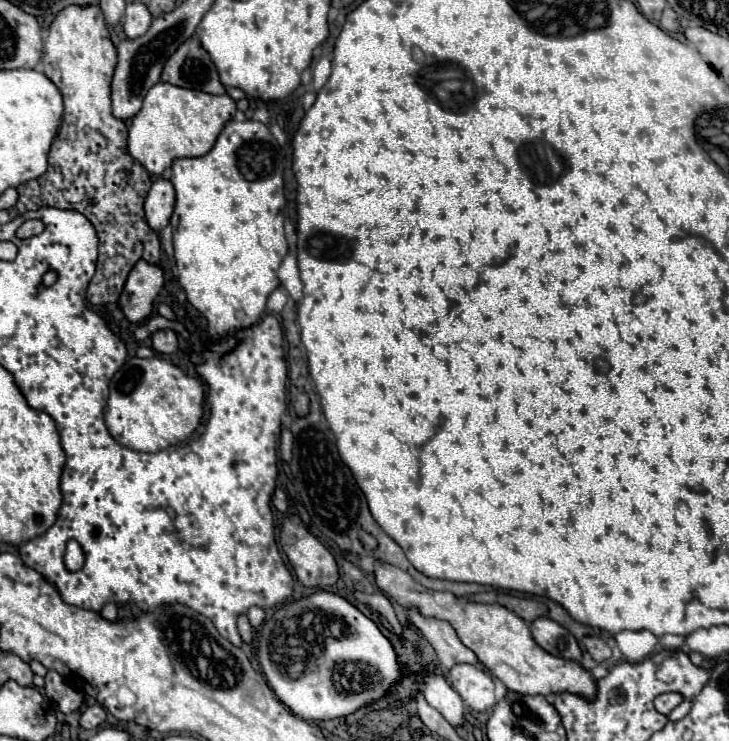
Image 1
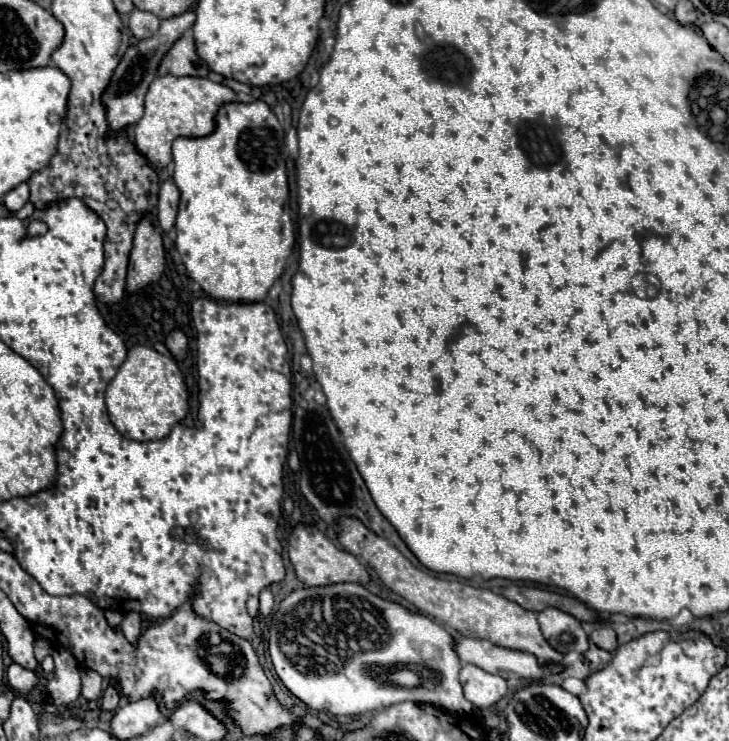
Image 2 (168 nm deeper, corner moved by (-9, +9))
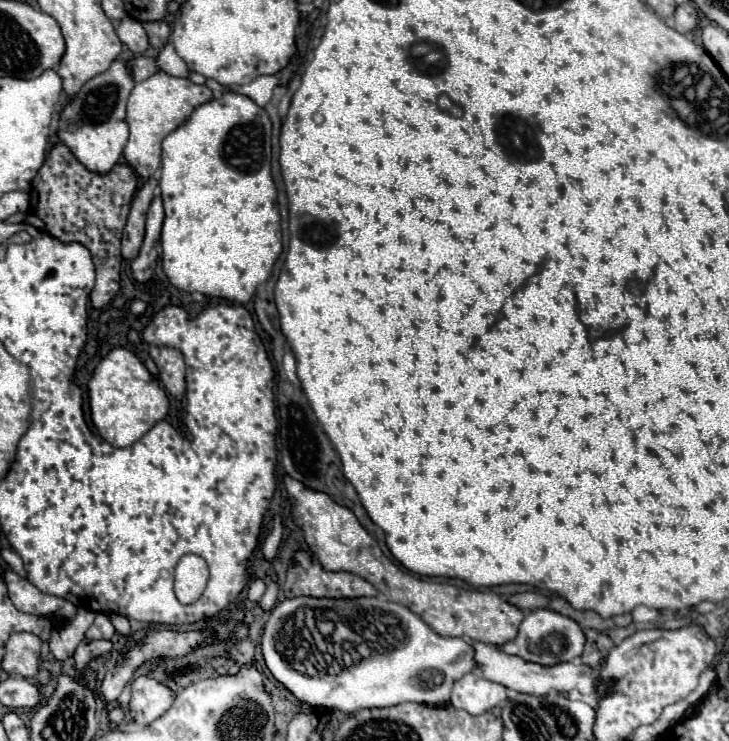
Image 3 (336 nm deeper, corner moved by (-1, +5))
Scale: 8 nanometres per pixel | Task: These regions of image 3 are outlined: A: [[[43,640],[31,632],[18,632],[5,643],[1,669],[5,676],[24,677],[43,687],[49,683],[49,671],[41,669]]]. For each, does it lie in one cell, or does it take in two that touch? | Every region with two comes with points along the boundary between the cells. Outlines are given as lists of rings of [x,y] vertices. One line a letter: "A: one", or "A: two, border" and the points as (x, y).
A: one

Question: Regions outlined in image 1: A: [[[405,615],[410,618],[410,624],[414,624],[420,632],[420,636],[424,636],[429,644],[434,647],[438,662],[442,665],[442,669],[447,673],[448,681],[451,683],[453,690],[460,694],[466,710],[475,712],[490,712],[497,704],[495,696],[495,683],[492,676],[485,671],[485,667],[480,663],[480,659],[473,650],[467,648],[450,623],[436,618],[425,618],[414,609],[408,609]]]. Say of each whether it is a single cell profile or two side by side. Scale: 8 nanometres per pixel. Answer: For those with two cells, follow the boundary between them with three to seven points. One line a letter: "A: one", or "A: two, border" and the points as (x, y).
A: two, border (484, 670), (472, 663), (460, 662), (456, 663), (446, 672)

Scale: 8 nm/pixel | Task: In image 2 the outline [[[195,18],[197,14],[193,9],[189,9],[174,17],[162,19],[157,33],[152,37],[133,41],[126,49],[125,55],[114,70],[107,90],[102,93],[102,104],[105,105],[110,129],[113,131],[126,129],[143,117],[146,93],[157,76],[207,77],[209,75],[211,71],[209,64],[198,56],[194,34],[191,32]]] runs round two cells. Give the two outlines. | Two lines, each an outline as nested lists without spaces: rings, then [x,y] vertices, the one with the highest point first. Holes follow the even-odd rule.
[[[189,9],[174,17],[162,19],[157,33],[153,34],[152,37],[133,41],[131,46],[126,49],[125,55],[114,70],[107,90],[102,93],[102,104],[105,105],[110,129],[113,129],[113,131],[126,129],[143,117],[146,93],[151,83],[158,76],[162,58],[173,47],[174,42],[177,42],[182,35],[192,30],[195,18],[197,18],[197,14],[193,9]]]
[[[191,31],[181,36],[173,47],[165,54],[159,65],[158,76],[173,75],[207,77],[211,71],[209,64],[206,64],[198,56],[197,46],[194,41],[194,34]]]

